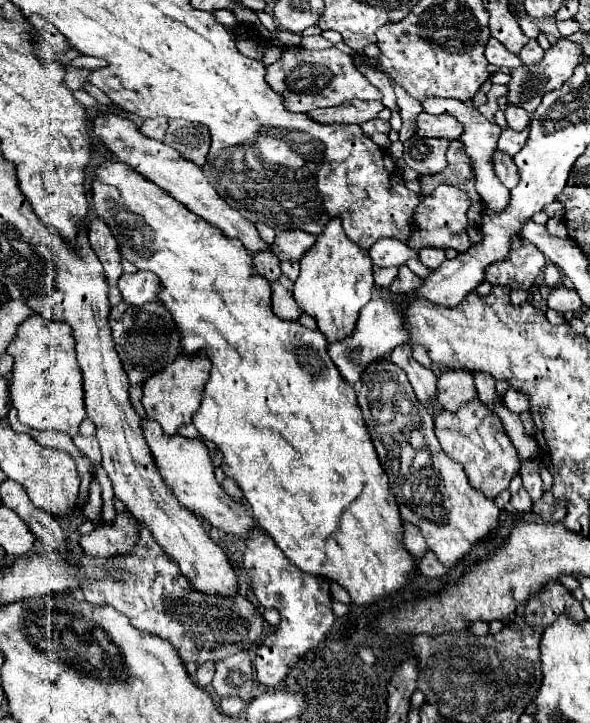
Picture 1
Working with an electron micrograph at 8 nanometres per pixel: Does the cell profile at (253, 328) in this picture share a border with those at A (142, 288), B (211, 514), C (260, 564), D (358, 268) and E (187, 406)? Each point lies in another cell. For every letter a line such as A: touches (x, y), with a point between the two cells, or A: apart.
A: touches (157, 276)
B: touches (251, 512)
C: touches (288, 557)
D: touches (323, 334)
E: touches (206, 382)

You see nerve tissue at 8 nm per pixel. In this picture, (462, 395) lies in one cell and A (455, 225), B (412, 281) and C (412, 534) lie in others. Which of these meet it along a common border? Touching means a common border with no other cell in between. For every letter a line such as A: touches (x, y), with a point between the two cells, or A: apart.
A: apart
B: apart
C: apart

